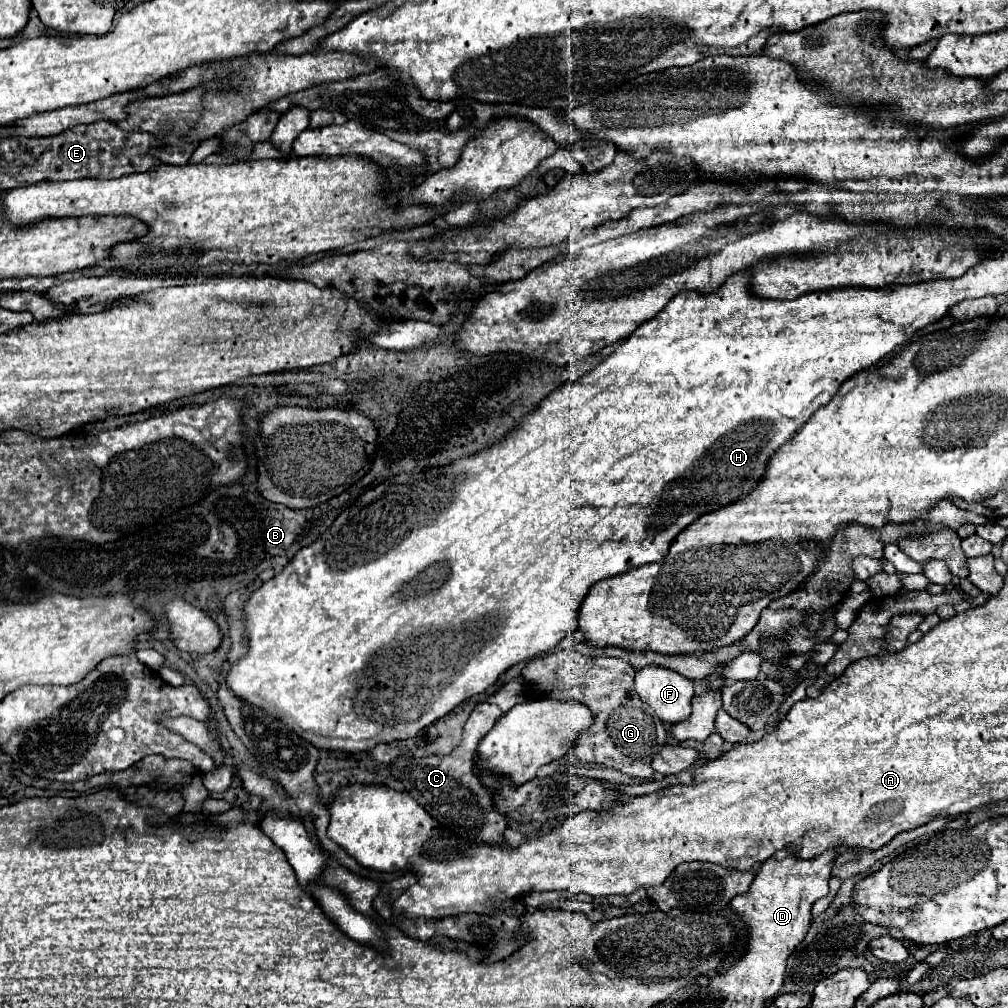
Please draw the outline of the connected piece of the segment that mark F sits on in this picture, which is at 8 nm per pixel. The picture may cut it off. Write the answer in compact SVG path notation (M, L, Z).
M645 666L637 670L635 690L663 722L677 724L691 716L693 682L669 668Z

